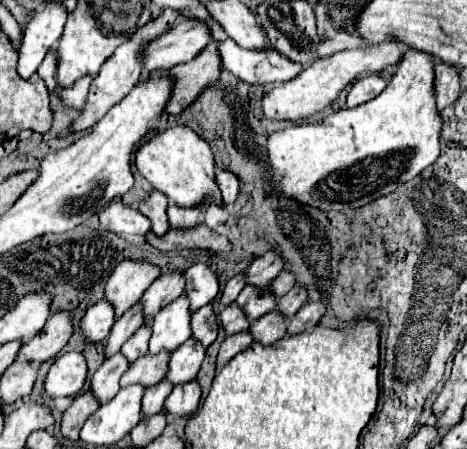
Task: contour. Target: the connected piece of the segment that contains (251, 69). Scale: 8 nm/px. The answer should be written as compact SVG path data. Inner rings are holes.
M209 23L213 29L213 39L221 43L223 65L241 81L249 85L273 85L285 83L293 77L293 65L289 59L281 57L277 51L255 53L241 49L233 39L229 39L217 23Z

